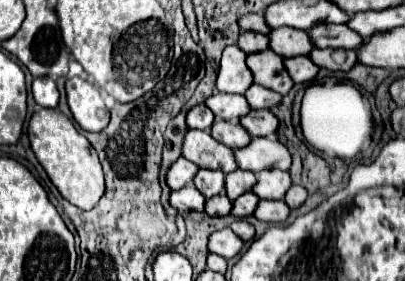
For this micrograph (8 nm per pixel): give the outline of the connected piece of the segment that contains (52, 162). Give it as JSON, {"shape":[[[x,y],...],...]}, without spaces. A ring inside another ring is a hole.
{"shape":[[[40,109],[28,123],[28,137],[32,151],[36,153],[40,165],[44,167],[60,195],[84,211],[94,209],[104,195],[104,171],[94,147],[82,133],[78,133],[74,123],[58,109]]]}

